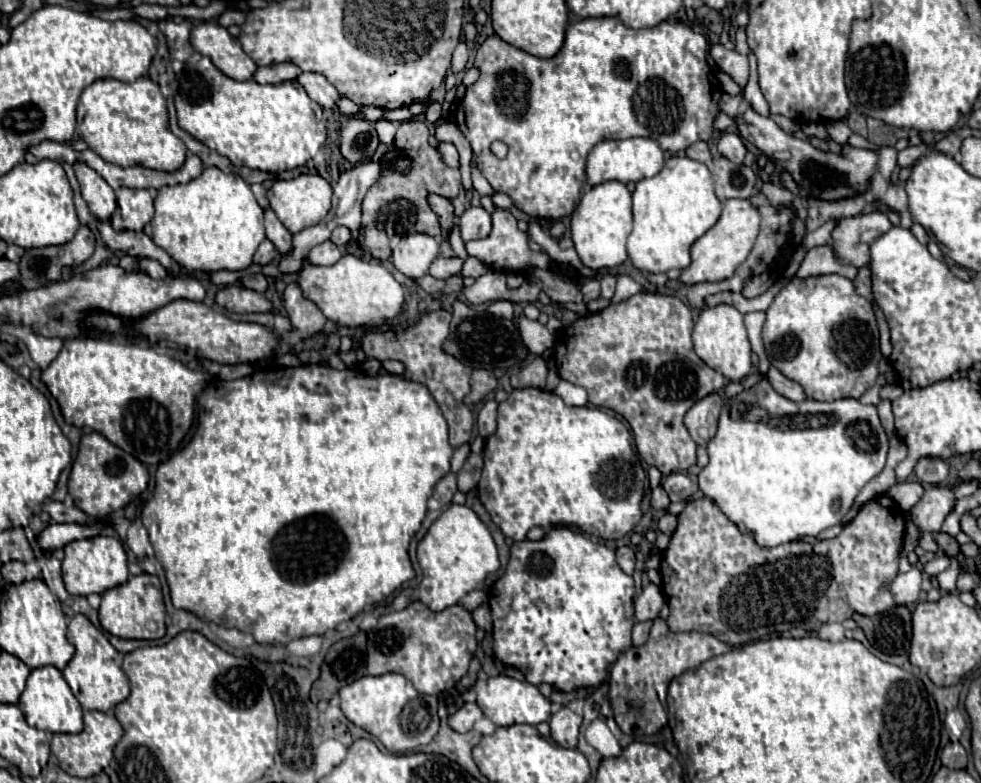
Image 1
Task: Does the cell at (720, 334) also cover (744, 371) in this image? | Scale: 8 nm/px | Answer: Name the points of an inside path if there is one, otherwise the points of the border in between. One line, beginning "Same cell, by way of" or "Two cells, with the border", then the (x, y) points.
Same cell, by way of (735, 350)

